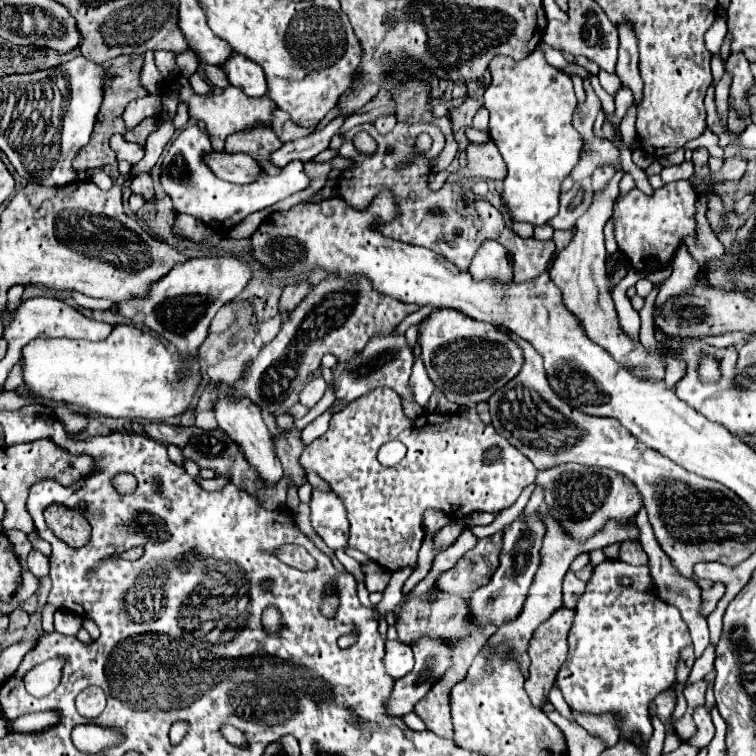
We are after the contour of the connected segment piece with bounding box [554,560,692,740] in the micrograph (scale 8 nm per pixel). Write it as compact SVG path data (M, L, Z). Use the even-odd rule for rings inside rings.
M604 560L594 568L594 574L576 606L576 620L568 636L568 662L560 668L558 678L554 681L555 686L562 690L570 708L590 714L616 712L624 718L624 724L642 724L644 740L652 736L648 706L652 698L656 698L662 690L674 686L680 650L692 644L688 626L682 620L680 610L662 602L650 590L650 584L652 578L648 566L630 566L620 560ZM620 576L628 576L632 580L632 586L620 586Z

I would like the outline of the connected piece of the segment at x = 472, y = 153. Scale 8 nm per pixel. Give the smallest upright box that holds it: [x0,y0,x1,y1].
[456,142,506,180]

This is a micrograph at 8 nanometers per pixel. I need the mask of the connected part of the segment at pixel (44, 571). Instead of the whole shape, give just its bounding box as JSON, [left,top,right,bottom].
[26,548,48,578]

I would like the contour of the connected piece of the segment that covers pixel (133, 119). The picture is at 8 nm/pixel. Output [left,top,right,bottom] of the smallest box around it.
[124,94,162,128]

